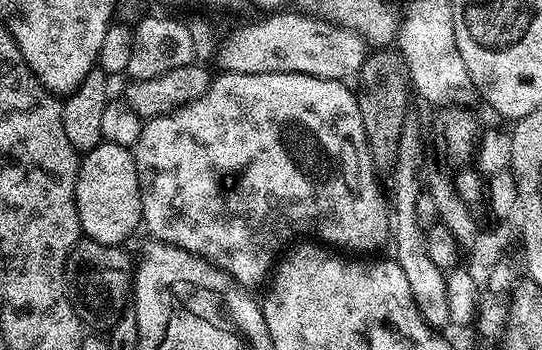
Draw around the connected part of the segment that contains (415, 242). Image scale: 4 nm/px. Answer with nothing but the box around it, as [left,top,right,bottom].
[388,129,451,329]

